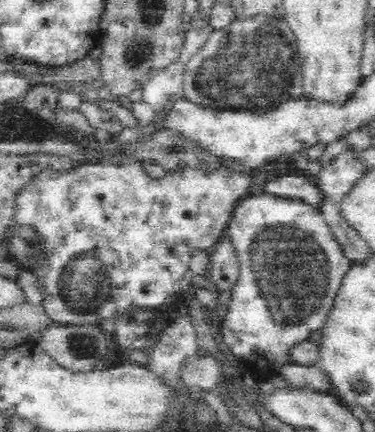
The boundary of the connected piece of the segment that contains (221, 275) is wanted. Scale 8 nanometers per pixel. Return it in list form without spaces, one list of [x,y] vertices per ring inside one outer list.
[[[225,232],[218,243],[209,251],[211,255],[212,280],[218,289],[226,290],[239,278],[239,257],[231,235]]]

